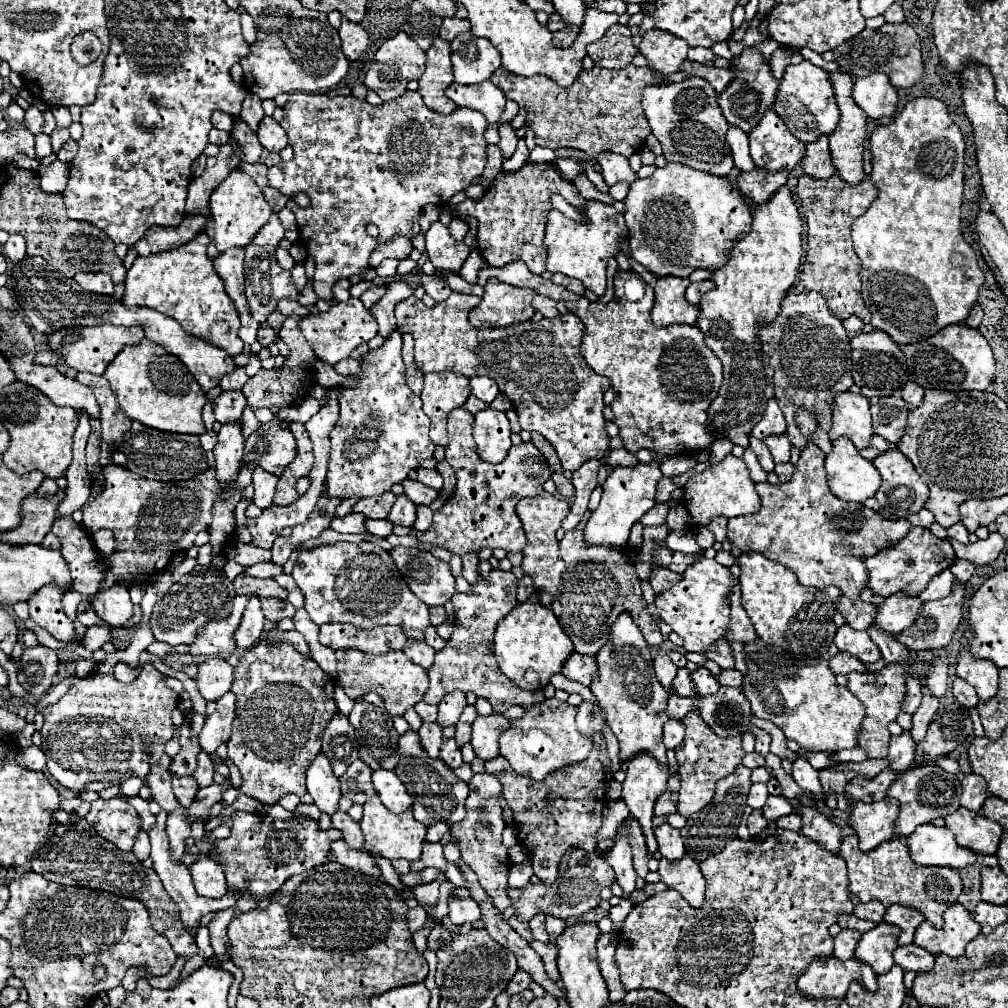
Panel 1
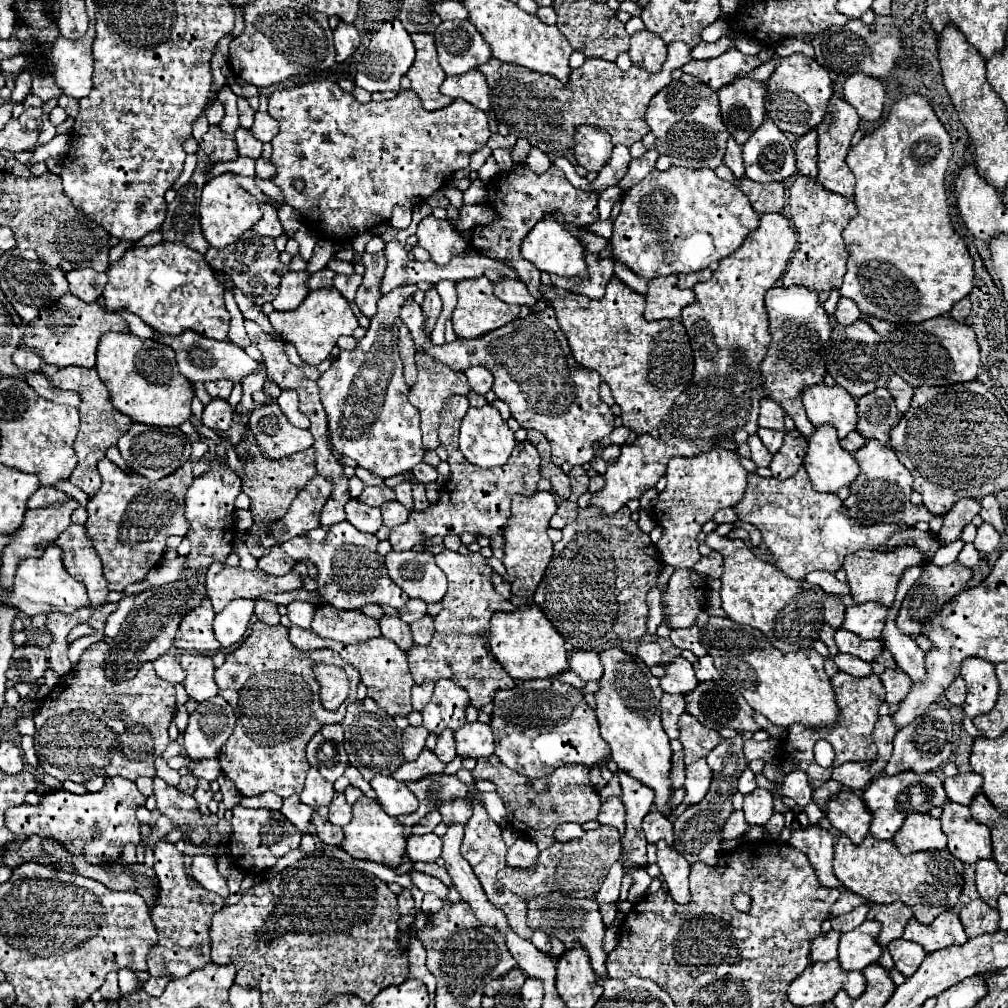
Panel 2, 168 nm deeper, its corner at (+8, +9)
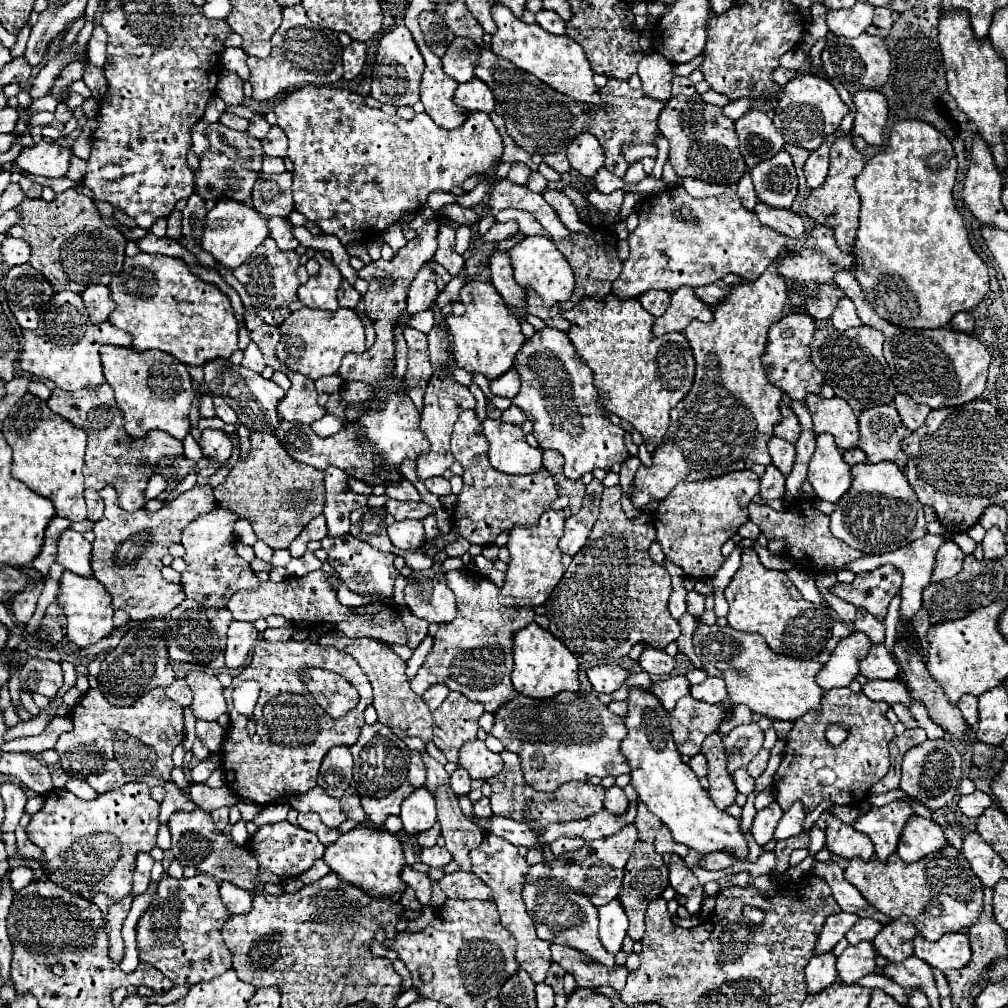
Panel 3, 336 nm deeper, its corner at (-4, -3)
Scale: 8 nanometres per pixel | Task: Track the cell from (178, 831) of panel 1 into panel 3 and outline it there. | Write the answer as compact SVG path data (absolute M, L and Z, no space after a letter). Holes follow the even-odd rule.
M163 875L155 901L137 921L139 961L159 969L175 985L201 983L231 969L231 953L221 939L221 927L231 917L219 897L219 885L209 875L173 879Z

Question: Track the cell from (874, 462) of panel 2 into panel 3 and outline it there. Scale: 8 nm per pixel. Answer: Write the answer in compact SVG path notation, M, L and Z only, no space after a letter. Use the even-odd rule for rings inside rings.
M889 461L877 465L861 463L851 467L851 475L853 483L849 491L837 501L835 511L829 515L829 529L837 539L865 555L881 555L905 547L925 535L927 521L923 517L923 505L915 497L915 491L909 489L907 477L897 465Z

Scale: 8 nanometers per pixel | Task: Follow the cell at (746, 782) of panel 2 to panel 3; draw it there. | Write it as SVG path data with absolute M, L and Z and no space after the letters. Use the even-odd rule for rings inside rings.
M737 769L733 775L733 783L737 785L737 791L739 793L743 793L743 795L749 795L751 791L753 791L753 787L755 787L755 781L753 781L753 777L745 771L745 769Z

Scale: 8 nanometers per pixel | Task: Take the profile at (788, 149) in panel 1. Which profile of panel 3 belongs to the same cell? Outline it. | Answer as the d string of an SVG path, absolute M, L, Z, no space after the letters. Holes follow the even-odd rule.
M783 149L773 159L761 161L751 171L757 199L775 209L789 209L797 195L797 173L791 155Z

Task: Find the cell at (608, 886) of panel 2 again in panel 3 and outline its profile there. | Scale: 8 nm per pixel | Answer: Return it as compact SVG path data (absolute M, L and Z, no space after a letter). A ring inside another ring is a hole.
M617 899L609 901L607 905L601 905L597 909L597 915L599 915L601 943L605 945L605 949L609 949L609 953L615 955L617 951L621 951L627 933L627 915Z

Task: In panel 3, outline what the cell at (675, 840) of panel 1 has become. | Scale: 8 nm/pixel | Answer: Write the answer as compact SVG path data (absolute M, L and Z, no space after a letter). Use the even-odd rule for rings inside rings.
M663 825L663 827L659 829L657 837L655 837L655 851L661 853L661 855L663 855L663 853L677 853L679 857L685 857L689 849L687 849L685 845L681 845L681 843L673 841L669 829Z

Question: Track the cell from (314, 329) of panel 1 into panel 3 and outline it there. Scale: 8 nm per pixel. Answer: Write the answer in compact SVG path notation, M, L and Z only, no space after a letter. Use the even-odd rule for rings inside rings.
M301 307L279 329L281 329L281 341L275 347L277 359L283 361L289 369L303 373L313 381L327 375L335 375L341 365L341 359L347 353L365 351L363 323L359 321L357 313L351 309L337 309L335 313L327 313L327 311Z

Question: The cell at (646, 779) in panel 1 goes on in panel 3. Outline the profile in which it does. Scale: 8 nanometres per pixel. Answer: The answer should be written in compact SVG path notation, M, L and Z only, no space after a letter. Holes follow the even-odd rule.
M639 803L639 809L637 809L637 819L635 819L635 827L639 831L639 841L625 865L625 877L623 877L623 887L617 895L617 901L621 901L625 913L627 913L627 919L629 919L629 929L627 929L627 935L633 939L633 941L641 941L643 933L645 933L645 911L647 911L647 905L649 901L661 897L661 893L669 887L669 877L667 877L667 865L663 863L663 857L655 853L655 847L653 847L653 837L657 833L657 829L661 827L663 823L657 821L657 817L653 813L649 813L649 809L645 809L643 803Z

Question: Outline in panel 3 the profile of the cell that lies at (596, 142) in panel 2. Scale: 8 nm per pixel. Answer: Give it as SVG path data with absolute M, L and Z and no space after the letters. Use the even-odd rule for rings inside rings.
M579 133L567 149L567 159L571 169L579 171L585 177L593 177L599 167L605 163L605 153L603 147L599 145L597 137L589 133Z

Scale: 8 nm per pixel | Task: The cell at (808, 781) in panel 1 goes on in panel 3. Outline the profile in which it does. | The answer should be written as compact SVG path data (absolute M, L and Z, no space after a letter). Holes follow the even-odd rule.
M795 803L789 813L785 813L775 829L775 839L789 839L789 837L795 837L801 833L801 825L803 825L803 819L805 819L805 811L803 811L803 805L801 803Z

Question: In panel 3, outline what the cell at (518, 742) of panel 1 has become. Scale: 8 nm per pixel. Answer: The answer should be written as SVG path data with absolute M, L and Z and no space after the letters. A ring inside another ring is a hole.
M559 693L551 699L529 699L517 695L513 701L495 711L495 723L489 731L497 737L507 751L513 751L521 759L521 771L525 783L537 791L555 791L567 781L587 781L587 777L617 777L629 773L629 763L625 761L619 745L625 739L625 723L619 715L613 715L597 697L597 693Z

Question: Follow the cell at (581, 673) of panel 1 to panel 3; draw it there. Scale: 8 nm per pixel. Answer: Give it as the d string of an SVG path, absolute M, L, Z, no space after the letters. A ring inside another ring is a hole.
M597 665L587 671L587 677L597 693L613 693L625 683L629 673L619 665Z

